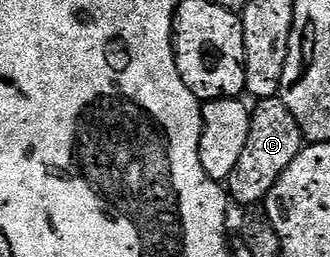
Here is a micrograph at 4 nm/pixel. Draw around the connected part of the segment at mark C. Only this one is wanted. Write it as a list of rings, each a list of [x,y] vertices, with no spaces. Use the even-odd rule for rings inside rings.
[[[280,99],[255,101],[251,109],[250,138],[246,138],[246,147],[238,157],[234,170],[230,170],[226,181],[226,191],[233,201],[243,206],[256,206],[267,200],[272,187],[282,178],[286,166],[298,158],[300,149],[306,141],[300,132],[298,122]]]

